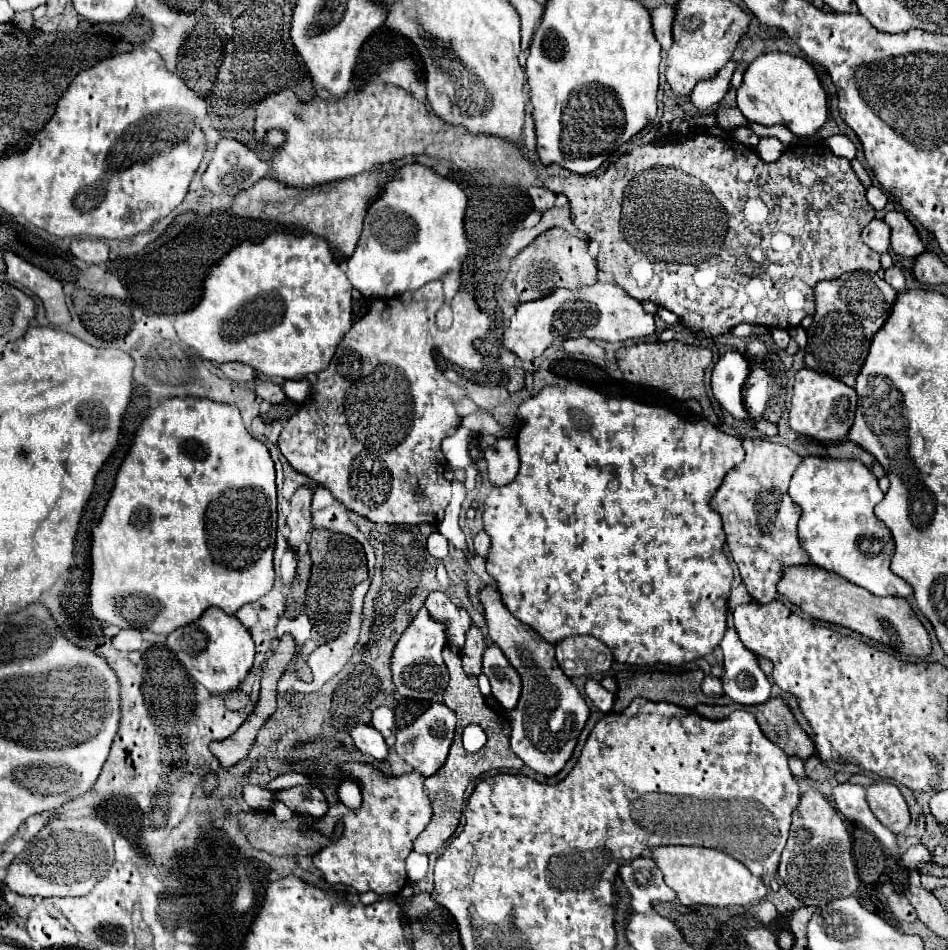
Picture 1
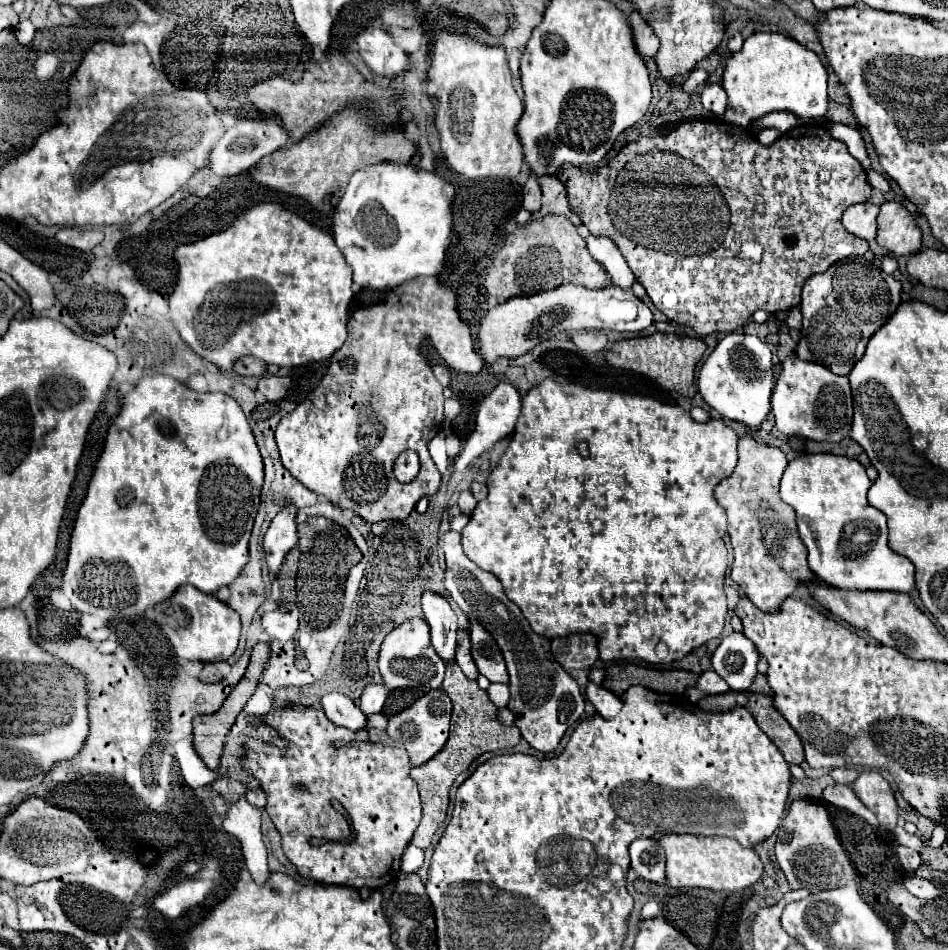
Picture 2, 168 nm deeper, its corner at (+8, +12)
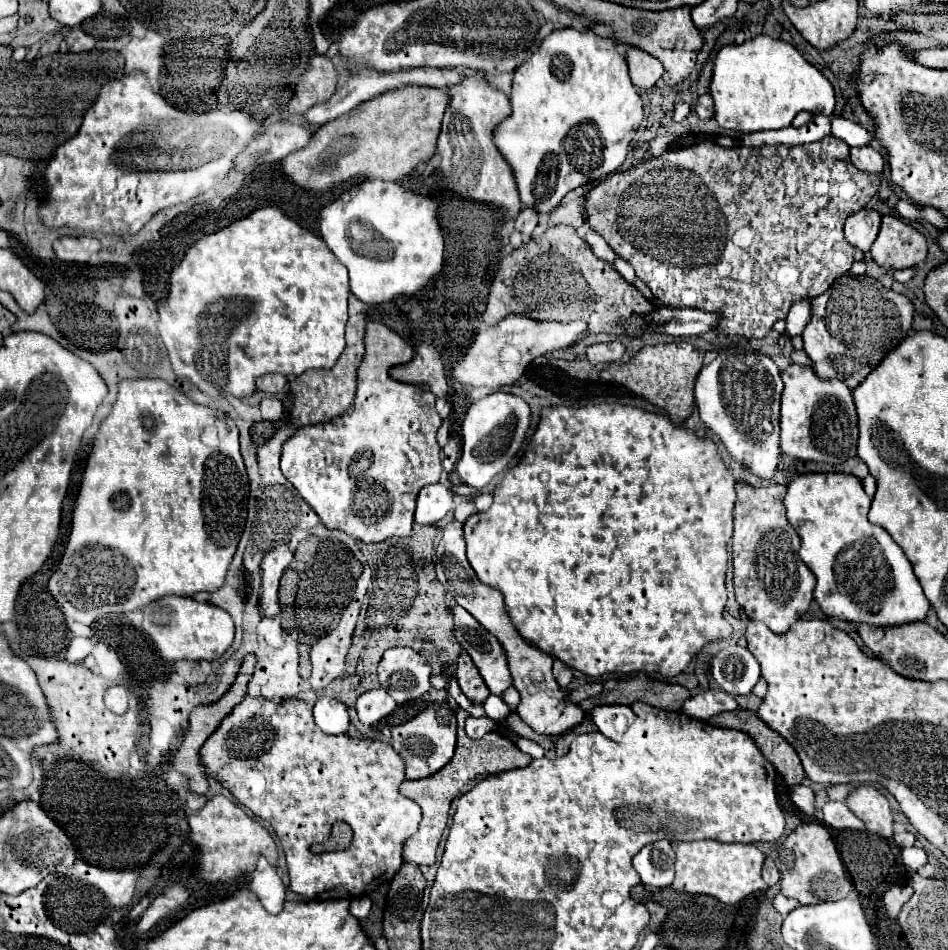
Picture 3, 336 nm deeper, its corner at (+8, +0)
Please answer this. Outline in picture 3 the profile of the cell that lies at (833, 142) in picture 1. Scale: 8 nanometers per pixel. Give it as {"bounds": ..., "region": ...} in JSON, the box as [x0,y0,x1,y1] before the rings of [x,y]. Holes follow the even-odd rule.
{"bounds":[850,146,884,174],"region":[[[872,146],[850,148],[850,160],[860,172],[868,172],[868,174],[880,174],[884,168],[882,154],[876,152]]]}

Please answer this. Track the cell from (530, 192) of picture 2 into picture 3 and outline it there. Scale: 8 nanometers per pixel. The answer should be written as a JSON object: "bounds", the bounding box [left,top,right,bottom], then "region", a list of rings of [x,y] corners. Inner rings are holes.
{"bounds":[516,210,538,236],"region":[[[522,210],[522,212],[518,214],[518,218],[516,218],[516,230],[522,232],[524,236],[530,236],[532,230],[536,228],[536,224],[538,224],[538,214],[536,214],[536,210]]]}

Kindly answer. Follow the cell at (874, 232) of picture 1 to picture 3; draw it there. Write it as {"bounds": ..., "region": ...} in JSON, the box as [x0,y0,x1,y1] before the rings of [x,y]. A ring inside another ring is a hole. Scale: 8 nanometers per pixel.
{"bounds":[844,208,882,252],"region":[[[862,208],[860,212],[852,214],[846,224],[844,224],[844,234],[846,234],[846,240],[860,248],[862,252],[868,252],[872,242],[876,240],[876,234],[878,234],[878,228],[880,228],[880,220],[882,216],[872,210],[872,208]]]}

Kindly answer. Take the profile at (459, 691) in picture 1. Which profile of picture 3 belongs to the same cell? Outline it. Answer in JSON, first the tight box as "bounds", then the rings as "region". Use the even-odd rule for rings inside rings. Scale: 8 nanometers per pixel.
{"bounds":[400,710,532,866],"region":[[[458,710],[456,718],[458,718],[458,740],[456,740],[456,754],[452,756],[452,762],[448,762],[446,768],[440,768],[436,774],[428,776],[428,778],[420,778],[420,780],[404,780],[400,784],[400,792],[406,794],[408,798],[412,798],[420,808],[422,808],[422,822],[418,832],[406,840],[404,844],[404,860],[406,862],[416,862],[418,866],[430,866],[434,864],[434,856],[436,856],[436,848],[440,842],[440,836],[446,828],[446,820],[448,820],[448,810],[450,810],[450,802],[460,794],[462,786],[468,784],[472,778],[480,776],[488,776],[488,774],[496,774],[496,772],[504,772],[504,770],[512,770],[512,768],[520,768],[526,766],[532,758],[528,758],[528,754],[520,754],[520,750],[516,750],[516,744],[512,744],[506,736],[498,734],[498,732],[488,732],[482,742],[472,742],[466,734],[464,734],[464,722],[470,714],[466,710]]]}

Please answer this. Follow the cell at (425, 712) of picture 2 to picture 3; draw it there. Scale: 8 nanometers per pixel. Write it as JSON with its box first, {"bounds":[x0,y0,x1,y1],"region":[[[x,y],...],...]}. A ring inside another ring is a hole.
{"bounds":[392,702,456,780],"region":[[[446,702],[430,704],[410,722],[392,728],[392,748],[404,758],[408,780],[426,778],[438,772],[442,766],[450,762],[454,746],[456,746],[456,714]]]}

